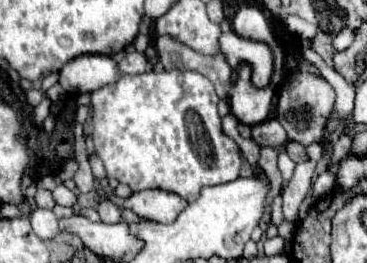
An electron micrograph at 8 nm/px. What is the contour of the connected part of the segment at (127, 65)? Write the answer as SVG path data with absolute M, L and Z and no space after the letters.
M132 51L118 63L118 69L122 73L144 73L144 71L148 71L148 61L146 61L144 53Z

